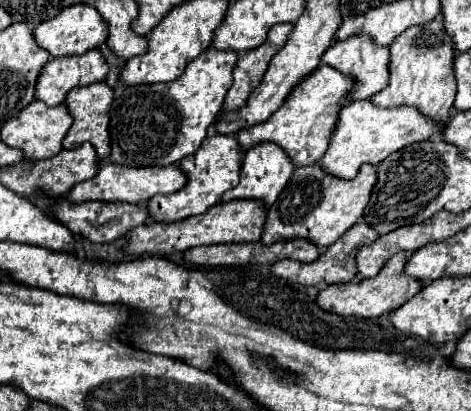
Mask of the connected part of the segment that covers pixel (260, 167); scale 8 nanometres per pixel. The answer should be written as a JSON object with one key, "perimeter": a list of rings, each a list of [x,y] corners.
{"perimeter":[[[260,144],[254,146],[252,150],[246,152],[244,162],[242,162],[242,172],[240,172],[240,184],[232,190],[228,190],[222,196],[222,202],[230,202],[230,200],[258,200],[264,206],[272,206],[278,198],[278,194],[284,190],[284,186],[288,184],[290,176],[294,172],[294,164],[290,162],[290,158],[286,156],[286,152],[282,152],[282,148],[278,148],[276,144]]]}

